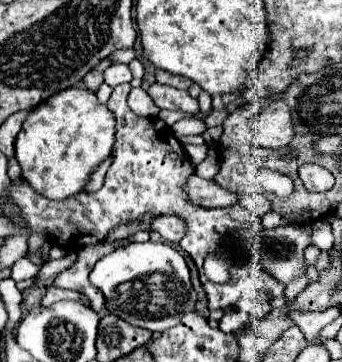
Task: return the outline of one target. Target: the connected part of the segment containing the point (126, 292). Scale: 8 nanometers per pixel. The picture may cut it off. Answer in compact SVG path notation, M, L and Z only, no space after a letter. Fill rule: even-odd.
M129 243L121 247L101 261L95 263L91 275L91 283L105 295L107 313L121 317L123 321L143 327L151 333L163 333L165 329L181 323L181 317L195 309L197 293L191 285L189 267L183 255L167 243ZM151 273L163 273L167 277L143 277Z

